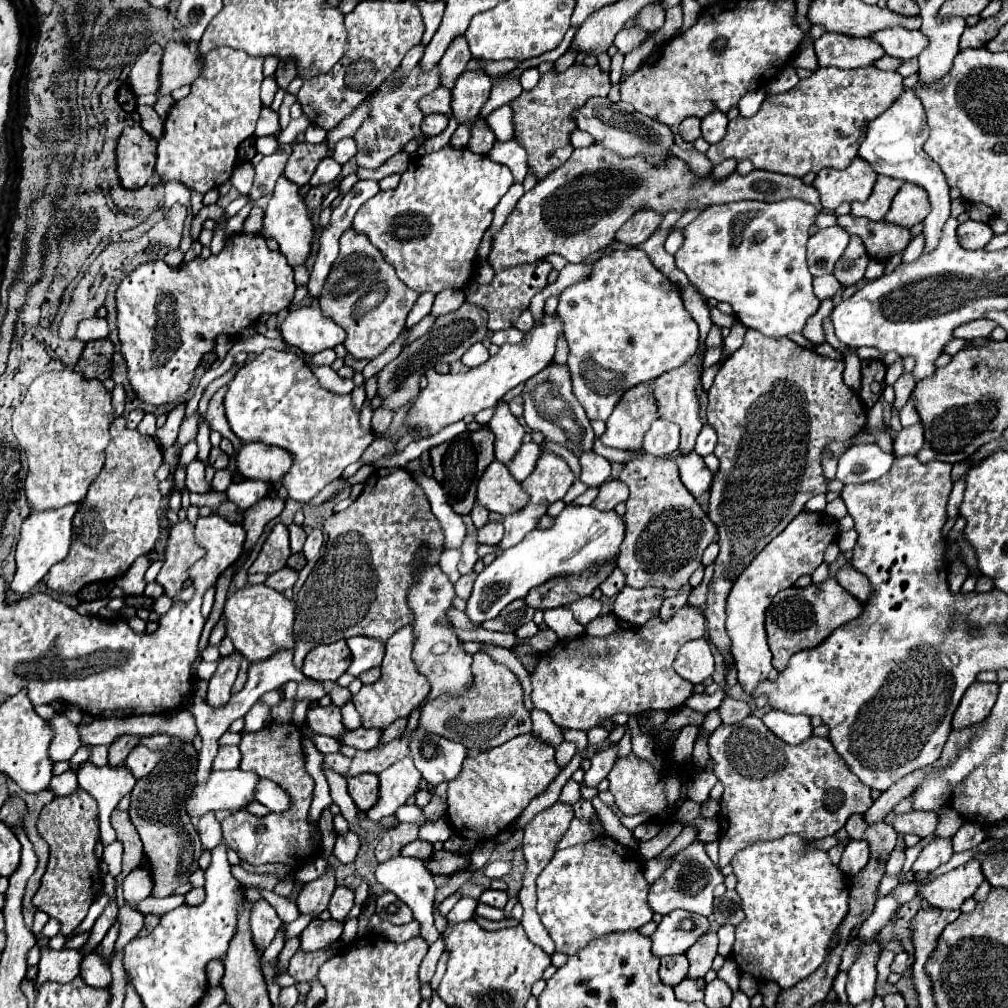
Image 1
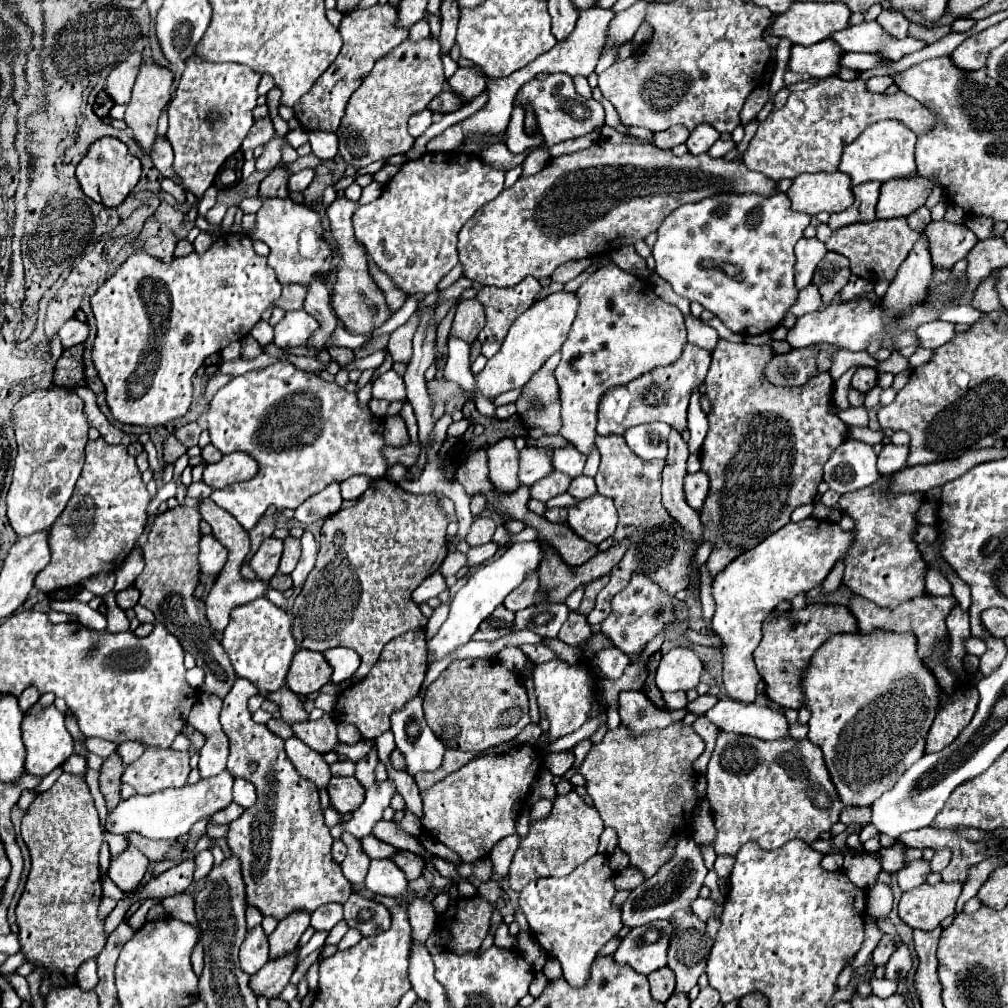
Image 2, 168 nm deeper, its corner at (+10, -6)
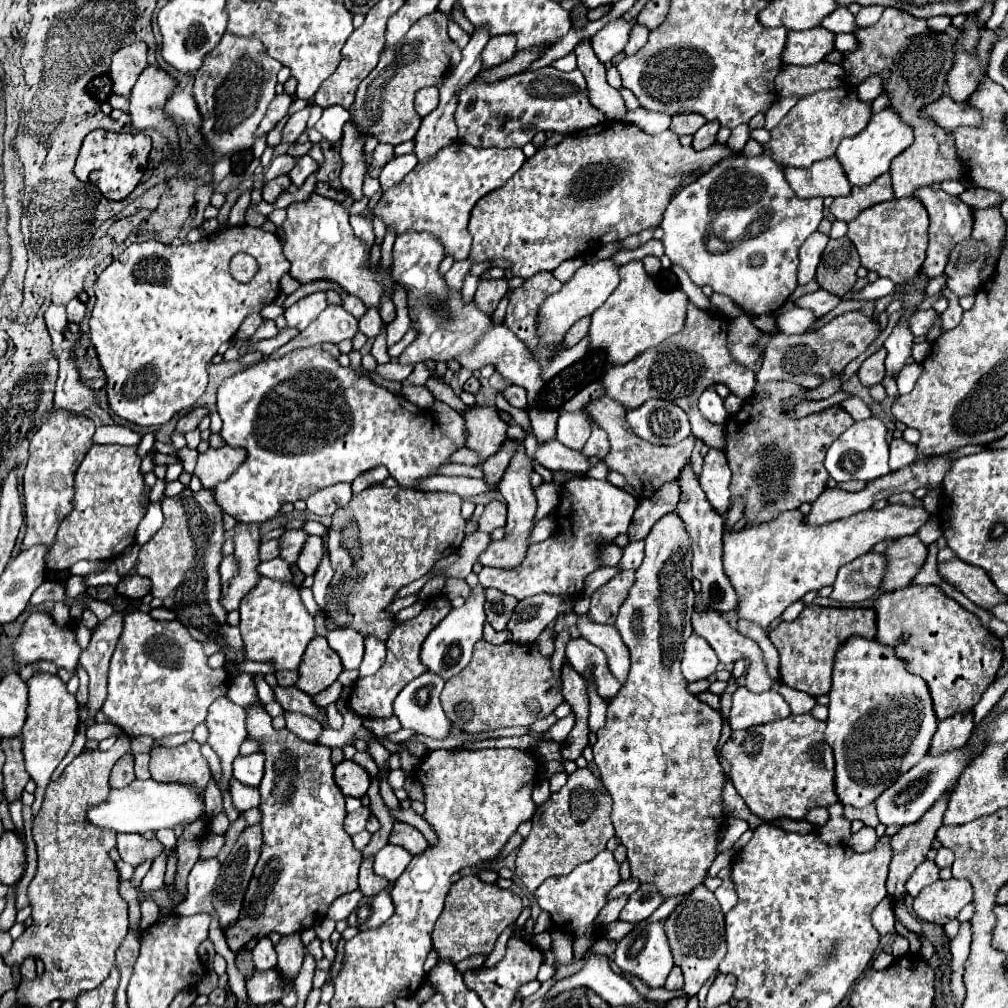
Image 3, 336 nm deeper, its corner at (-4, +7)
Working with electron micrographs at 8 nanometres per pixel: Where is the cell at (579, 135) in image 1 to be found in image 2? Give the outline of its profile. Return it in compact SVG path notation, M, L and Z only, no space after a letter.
M521 104L515 105L512 111L512 122L510 122L510 128L508 128L508 140L506 140L506 146L512 154L520 154L531 146L539 146L536 148L544 146L541 134L539 134L539 139L532 139L525 133L524 119L525 110L523 106Z

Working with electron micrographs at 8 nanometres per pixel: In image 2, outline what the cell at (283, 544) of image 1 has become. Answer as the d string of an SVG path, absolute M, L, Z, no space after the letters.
M268 538L262 542L260 550L250 560L250 566L254 568L258 580L268 582L278 572L280 556L282 556L282 540Z

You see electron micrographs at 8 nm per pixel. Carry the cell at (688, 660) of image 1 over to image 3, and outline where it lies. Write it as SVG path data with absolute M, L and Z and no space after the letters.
M692 633L684 643L682 675L686 681L698 681L710 677L718 667L718 657L706 639Z

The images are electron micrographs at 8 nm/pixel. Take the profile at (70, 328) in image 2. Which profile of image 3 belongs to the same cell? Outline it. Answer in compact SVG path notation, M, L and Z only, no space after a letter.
M72 299L66 305L66 311L68 311L68 321L70 323L82 323L82 319L86 317L86 305L80 299Z

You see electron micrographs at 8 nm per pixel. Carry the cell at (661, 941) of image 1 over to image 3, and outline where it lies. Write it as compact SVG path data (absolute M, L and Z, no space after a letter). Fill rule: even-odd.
M664 919L630 931L622 941L618 941L612 959L622 971L640 977L648 987L662 987L674 967L668 937L664 935ZM638 935L646 937L642 949L634 947Z

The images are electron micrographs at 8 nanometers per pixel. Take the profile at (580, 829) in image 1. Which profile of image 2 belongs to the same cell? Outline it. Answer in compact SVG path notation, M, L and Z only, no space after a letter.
M574 790L564 796L556 796L552 802L550 816L532 822L528 836L520 840L520 846L508 870L510 888L514 892L520 892L528 882L536 878L546 878L546 876L560 878L570 874L578 864L584 864L588 858L596 854L602 830L604 824L602 818L598 816L598 810L588 806L584 798L580 798Z

